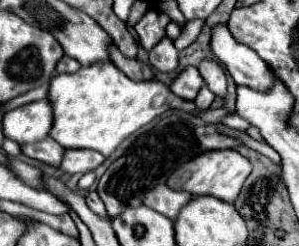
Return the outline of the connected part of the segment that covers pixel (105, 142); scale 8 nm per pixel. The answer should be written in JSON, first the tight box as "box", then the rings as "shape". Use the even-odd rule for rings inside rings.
{"box":[48,63,232,157],"shape":[[[114,63],[80,67],[80,71],[74,75],[52,77],[48,101],[54,109],[54,125],[50,129],[50,137],[64,149],[92,149],[104,157],[108,157],[130,133],[148,125],[172,107],[194,113],[204,123],[220,123],[232,113],[226,107],[202,111],[196,107],[196,103],[176,95],[172,105],[172,93],[162,81],[130,81]]]}

